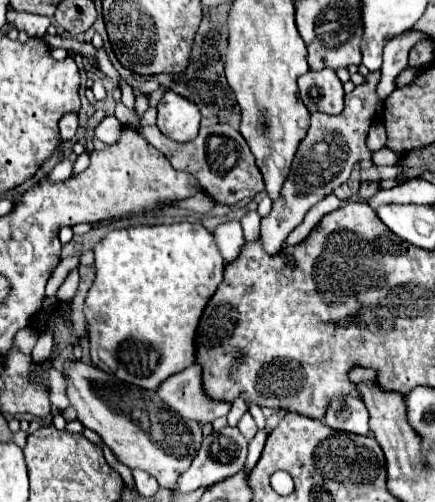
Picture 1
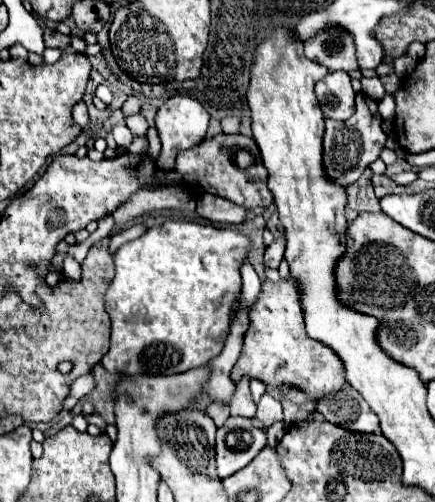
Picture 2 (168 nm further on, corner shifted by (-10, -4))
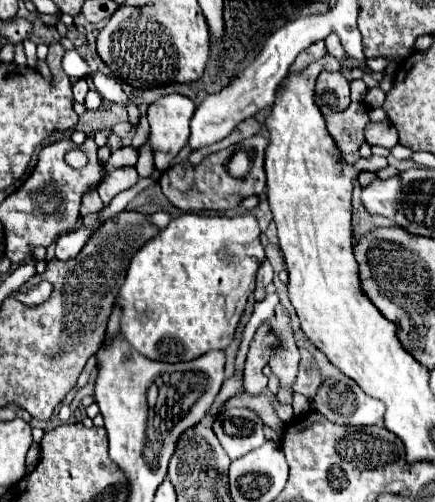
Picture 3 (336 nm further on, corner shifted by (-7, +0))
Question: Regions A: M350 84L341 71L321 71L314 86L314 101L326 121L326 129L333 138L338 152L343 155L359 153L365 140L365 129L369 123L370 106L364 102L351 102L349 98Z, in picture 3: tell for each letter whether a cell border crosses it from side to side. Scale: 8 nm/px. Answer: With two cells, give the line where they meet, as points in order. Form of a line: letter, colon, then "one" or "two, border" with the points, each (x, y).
A: two, border (351, 103), (343, 110), (333, 112), (324, 117)

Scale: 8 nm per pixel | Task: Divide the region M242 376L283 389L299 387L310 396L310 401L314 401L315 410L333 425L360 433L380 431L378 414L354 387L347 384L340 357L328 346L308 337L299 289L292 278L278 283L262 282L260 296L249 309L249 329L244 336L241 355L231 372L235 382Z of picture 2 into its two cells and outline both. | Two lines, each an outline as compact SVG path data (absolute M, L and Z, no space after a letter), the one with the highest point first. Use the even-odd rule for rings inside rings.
M292 278L278 283L262 282L260 296L249 309L249 329L244 336L241 355L231 372L235 382L242 376L283 389L299 387L310 396L310 401L320 400L347 384L340 357L328 346L308 337L299 289Z
M345 384L344 388L315 400L314 407L333 425L360 433L380 431L378 414L370 409L364 397L350 384Z

